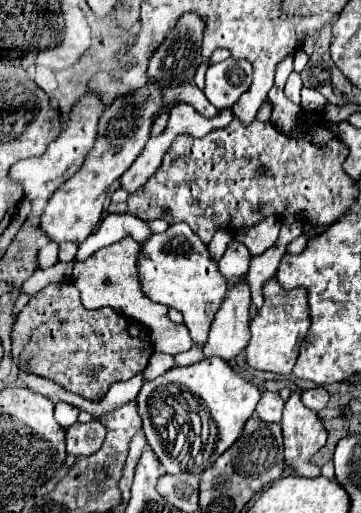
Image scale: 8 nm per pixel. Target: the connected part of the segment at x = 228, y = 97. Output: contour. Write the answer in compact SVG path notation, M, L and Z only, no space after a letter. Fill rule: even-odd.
M229 56L225 62L209 66L203 92L215 108L223 110L225 106L233 106L233 102L237 102L237 98L249 90L251 78L253 70L249 62Z

